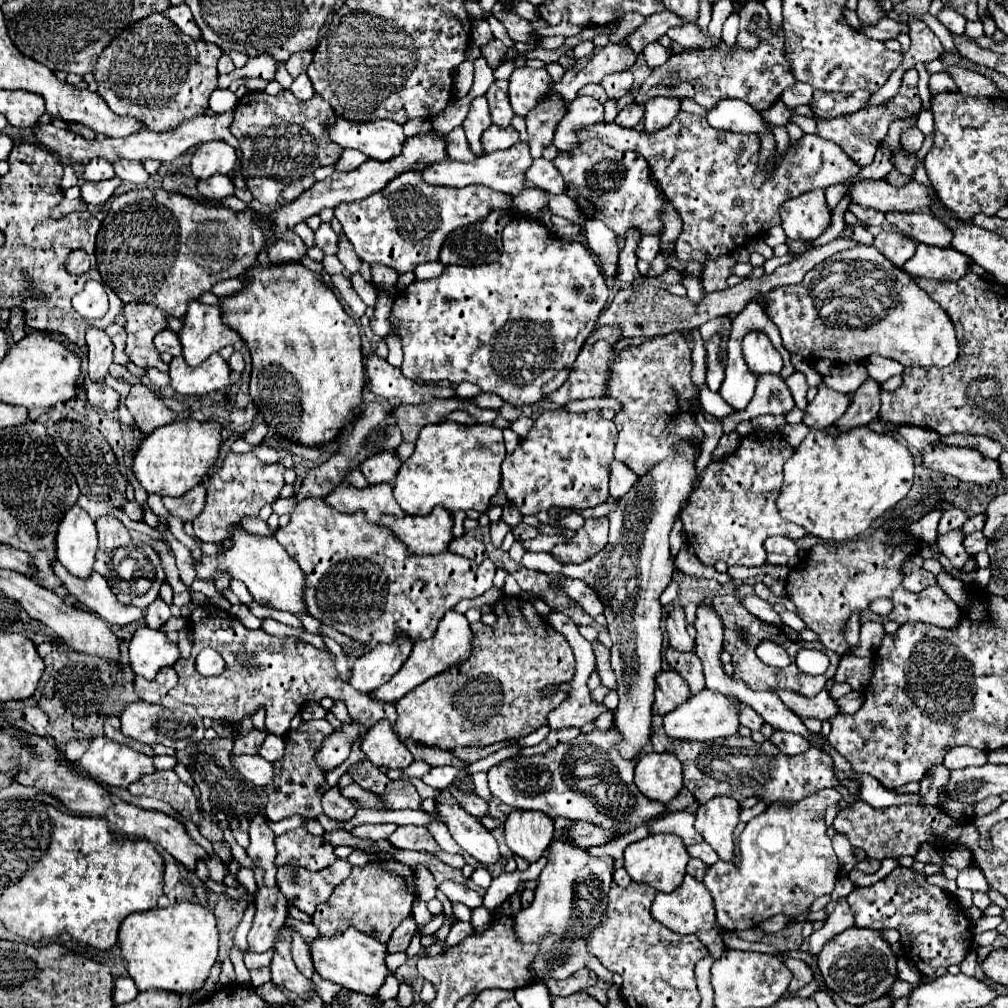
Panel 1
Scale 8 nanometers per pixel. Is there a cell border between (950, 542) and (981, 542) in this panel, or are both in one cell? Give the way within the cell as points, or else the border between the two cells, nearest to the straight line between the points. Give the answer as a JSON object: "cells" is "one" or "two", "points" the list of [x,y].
{"cells":"two","points":[[966,536],[965,540],[963,541],[963,545],[965,551],[967,551],[967,553],[970,556]]}

